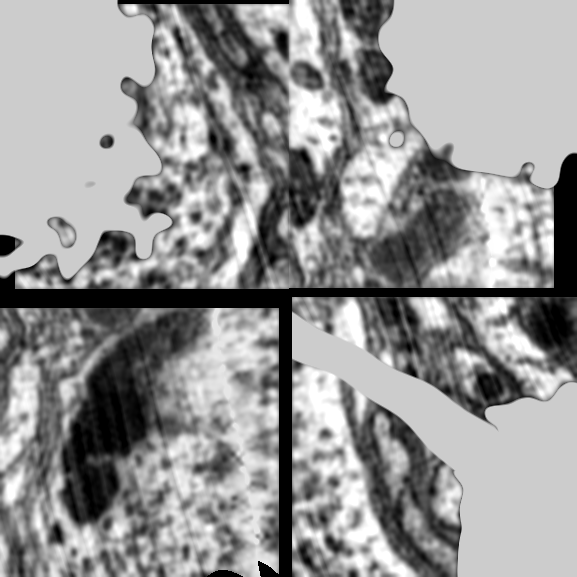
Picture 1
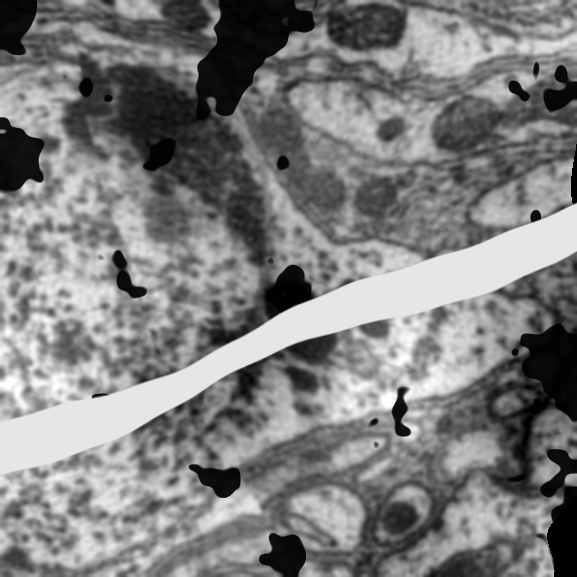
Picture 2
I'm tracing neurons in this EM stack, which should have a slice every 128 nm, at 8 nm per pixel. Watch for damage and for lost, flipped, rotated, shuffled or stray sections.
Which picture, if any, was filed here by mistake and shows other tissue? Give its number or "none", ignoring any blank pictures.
none

